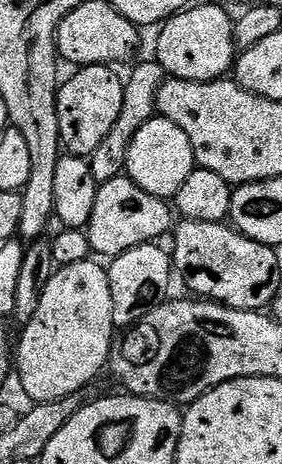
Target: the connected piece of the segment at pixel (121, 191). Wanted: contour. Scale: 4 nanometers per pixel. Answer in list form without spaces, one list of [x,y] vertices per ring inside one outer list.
[[[122,175],[98,184],[95,211],[91,211],[87,236],[92,252],[98,258],[112,259],[131,251],[131,247],[160,242],[160,237],[165,232],[166,236],[174,225],[175,213],[166,198],[147,195],[143,187],[139,187],[127,175]]]

